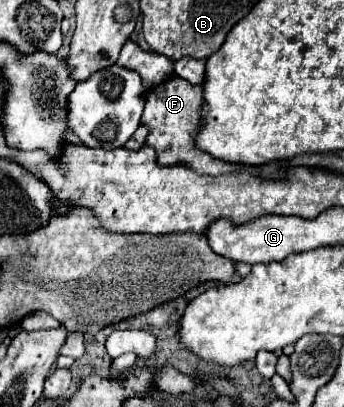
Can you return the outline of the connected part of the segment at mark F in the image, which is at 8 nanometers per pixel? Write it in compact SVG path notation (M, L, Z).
M170 78L146 94L146 108L142 114L142 124L150 128L146 144L156 150L158 164L174 166L182 162L194 172L210 174L210 176L230 174L230 172L238 172L246 168L244 164L226 164L226 160L214 160L214 156L210 156L208 152L194 148L194 132L198 132L200 114L202 114L202 86L192 86L190 82L182 78Z

